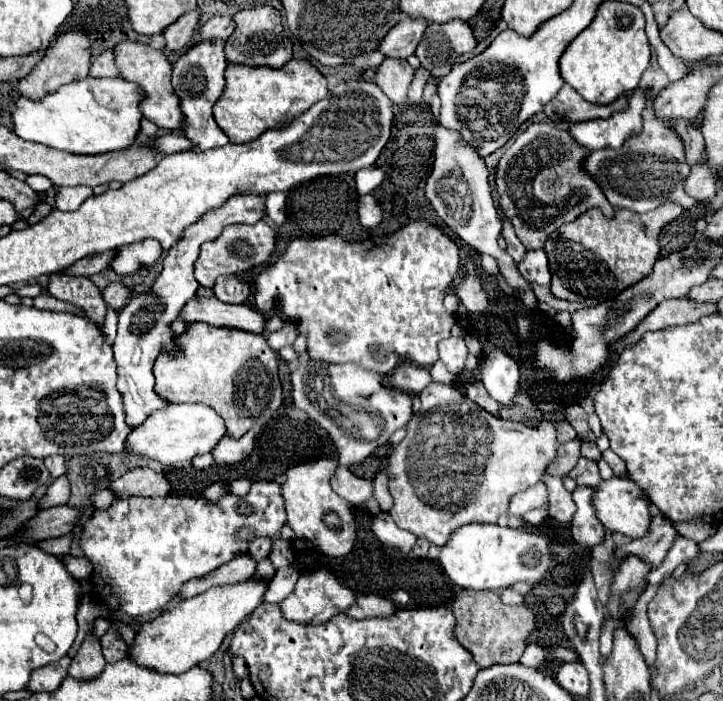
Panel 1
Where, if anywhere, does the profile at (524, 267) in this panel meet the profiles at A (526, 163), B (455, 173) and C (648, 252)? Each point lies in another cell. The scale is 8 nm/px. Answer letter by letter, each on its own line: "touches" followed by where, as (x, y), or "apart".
A: touches (534, 249)
B: touches (521, 275)
C: touches (548, 265)

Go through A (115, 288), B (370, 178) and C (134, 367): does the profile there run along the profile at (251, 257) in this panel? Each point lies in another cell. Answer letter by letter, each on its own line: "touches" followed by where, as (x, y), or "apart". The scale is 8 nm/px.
A: apart
B: apart
C: touches (214, 239)

